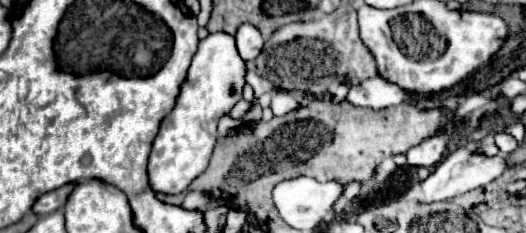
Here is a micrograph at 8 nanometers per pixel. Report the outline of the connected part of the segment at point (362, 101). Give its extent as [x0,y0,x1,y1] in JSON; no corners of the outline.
[347,76,417,110]

